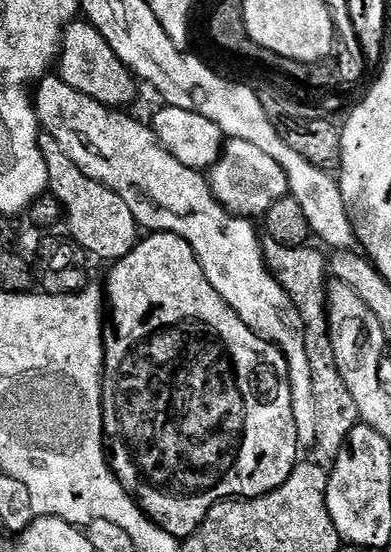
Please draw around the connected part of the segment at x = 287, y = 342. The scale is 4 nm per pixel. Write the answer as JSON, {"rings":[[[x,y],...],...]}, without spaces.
{"rings":[[[56,74],[44,76],[34,92],[33,107],[41,127],[62,145],[78,168],[87,177],[114,190],[143,231],[176,233],[190,242],[214,290],[252,330],[275,343],[286,362],[286,382],[291,388],[290,402],[299,444],[306,450],[314,448],[317,445],[317,410],[304,323],[288,292],[272,276],[265,262],[263,241],[255,223],[221,204],[212,193],[209,179],[199,169],[182,165],[166,151],[151,125],[142,124],[125,111],[98,103],[89,95],[74,90]]]}

